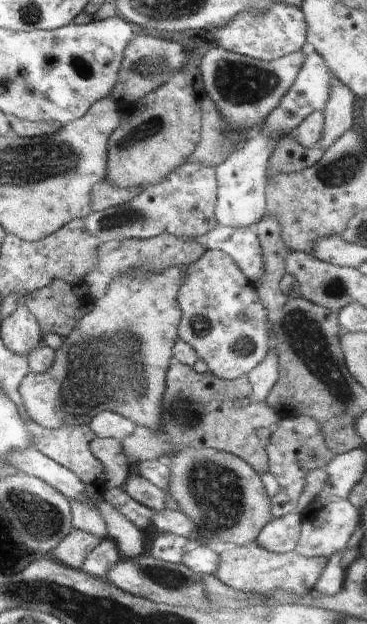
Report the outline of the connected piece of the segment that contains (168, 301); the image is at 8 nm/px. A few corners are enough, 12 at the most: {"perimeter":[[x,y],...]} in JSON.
{"perimeter":[[187,266],[115,281],[18,392],[158,426]]}

